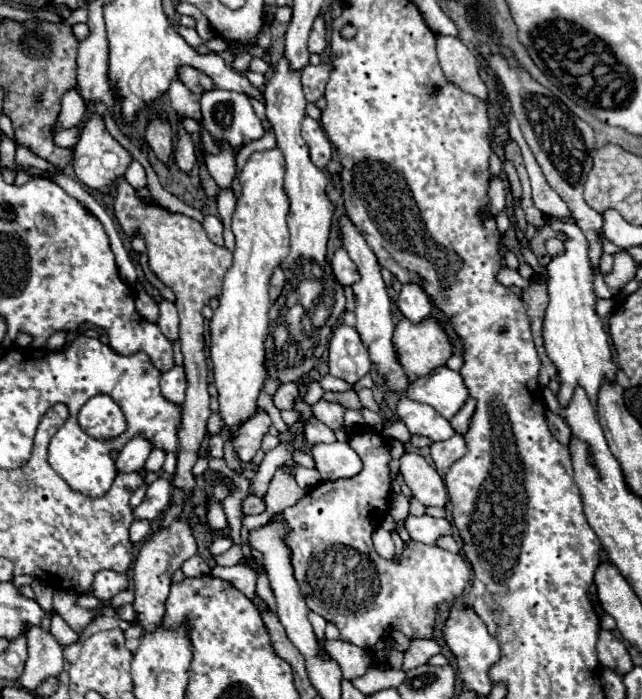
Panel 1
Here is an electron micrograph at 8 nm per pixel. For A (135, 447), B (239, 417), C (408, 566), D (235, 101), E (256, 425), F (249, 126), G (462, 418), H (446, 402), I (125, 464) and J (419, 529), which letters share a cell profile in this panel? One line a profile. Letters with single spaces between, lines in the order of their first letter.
A I
B
C
D F
E
G
H
J

